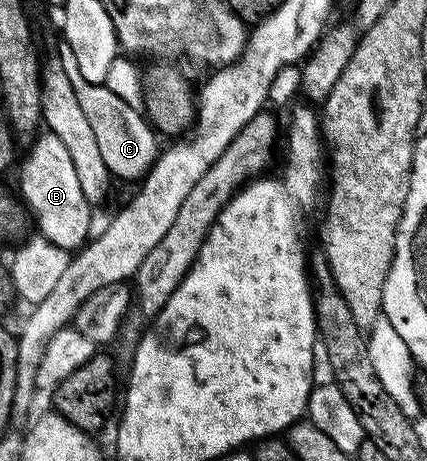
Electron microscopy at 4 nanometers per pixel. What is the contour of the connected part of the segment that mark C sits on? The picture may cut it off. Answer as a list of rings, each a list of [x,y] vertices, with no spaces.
[[[62,40],[57,43],[57,46],[56,57],[62,64],[63,72],[70,81],[74,96],[77,97],[86,120],[90,123],[90,128],[98,143],[98,150],[109,173],[115,179],[116,177],[124,180],[136,179],[136,181],[143,179],[159,158],[160,143],[158,144],[156,140],[158,139],[157,133],[137,107],[128,105],[106,85],[90,84],[88,80],[83,79],[74,52],[70,50],[70,44]]]

